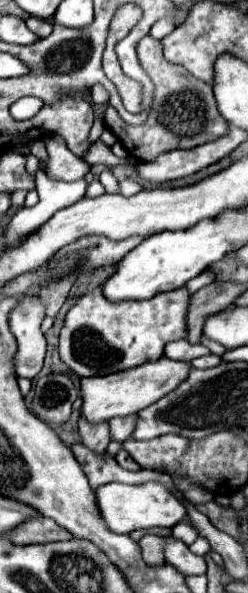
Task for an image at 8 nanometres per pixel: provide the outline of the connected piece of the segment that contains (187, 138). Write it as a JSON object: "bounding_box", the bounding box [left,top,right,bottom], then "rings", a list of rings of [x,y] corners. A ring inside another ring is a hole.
{"bounding_box":[105,36,229,160],"rings":[[[145,36],[137,46],[139,62],[155,82],[155,104],[153,112],[149,114],[149,120],[143,126],[127,126],[117,110],[113,106],[107,106],[105,110],[105,122],[111,128],[111,132],[119,138],[119,142],[125,146],[125,150],[139,158],[139,160],[155,160],[161,152],[175,150],[175,148],[195,148],[199,144],[211,142],[215,138],[221,138],[229,132],[227,122],[223,122],[223,116],[217,110],[217,102],[213,98],[213,90],[209,84],[203,84],[203,80],[195,78],[191,72],[187,72],[183,66],[167,62],[163,58],[161,42],[153,40],[151,36]],[[183,92],[193,92],[197,96],[177,96]]]}

